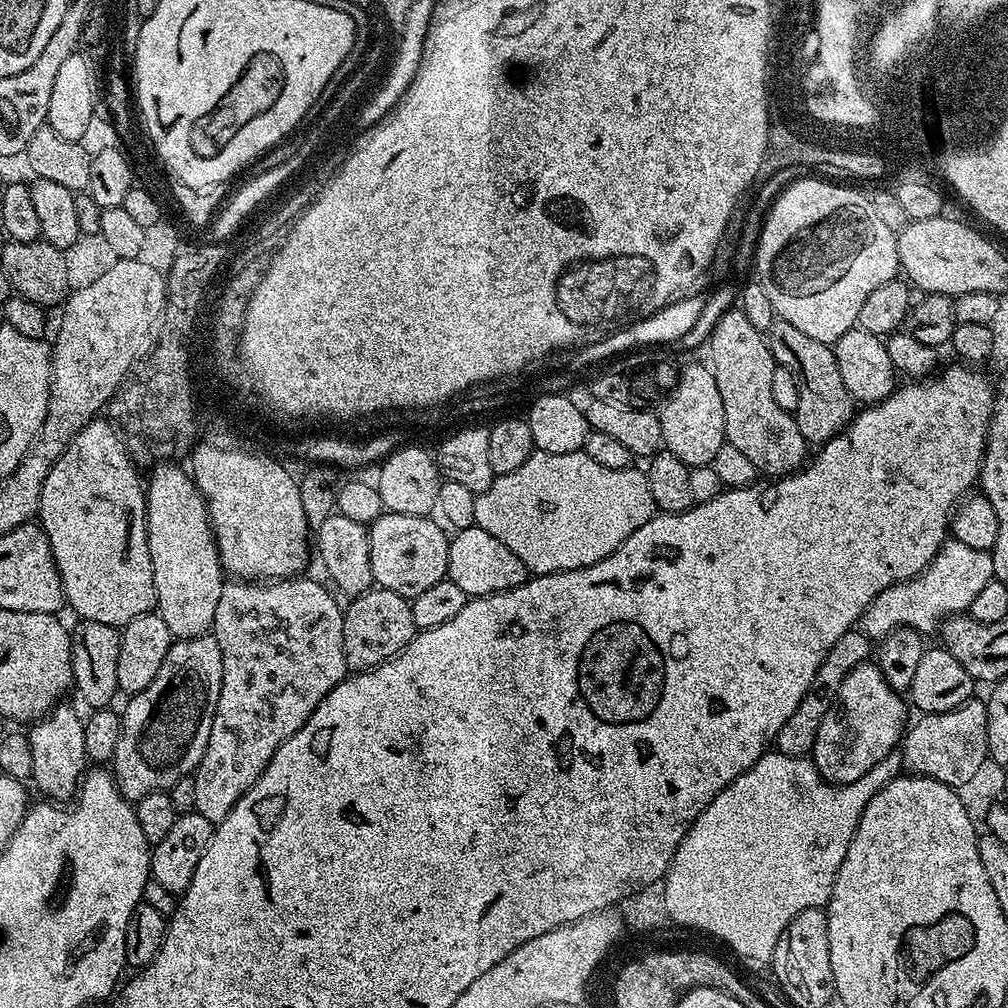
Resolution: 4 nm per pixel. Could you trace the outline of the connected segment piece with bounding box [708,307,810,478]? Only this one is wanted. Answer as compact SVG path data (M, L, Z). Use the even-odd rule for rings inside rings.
M735 307L722 316L721 321L712 331L708 343L709 350L712 354L710 367L722 399L725 441L753 462L761 475L768 478L791 476L809 459L810 445L805 440L802 430L798 430L795 415L782 410L782 406L779 406L777 399L774 398L773 380L778 365L768 348L765 335L751 325L749 318L739 307Z

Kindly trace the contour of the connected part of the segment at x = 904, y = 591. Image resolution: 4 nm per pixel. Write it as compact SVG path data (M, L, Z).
M945 539L940 553L919 576L891 584L874 598L872 605L860 615L859 631L873 642L883 640L896 628L914 628L921 634L935 633L948 617L967 613L970 602L974 602L974 597L986 587L986 582L994 578L993 570L991 552L970 550L970 546L963 542Z

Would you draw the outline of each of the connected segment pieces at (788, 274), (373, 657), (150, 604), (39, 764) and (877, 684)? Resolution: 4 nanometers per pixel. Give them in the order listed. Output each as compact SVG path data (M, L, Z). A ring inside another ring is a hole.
M796 179L773 200L756 244L755 279L766 290L766 298L770 298L770 306L774 306L779 319L790 322L790 326L817 342L832 346L842 334L857 327L858 310L870 290L878 290L878 286L897 279L900 272L897 233L882 222L875 203L858 189L810 179Z
M373 586L360 596L349 599L343 609L342 646L346 662L353 673L366 672L377 668L391 656L396 656L416 636L418 629L414 626L414 614L411 603L405 597Z
M94 418L84 428L78 430L78 434L66 446L66 450L46 474L46 482L42 482L42 494L40 495L40 510L38 513L38 523L44 529L46 538L50 542L50 550L54 562L60 571L60 581L64 587L64 598L67 607L73 608L77 612L80 620L89 620L90 622L102 622L106 626L114 626L123 629L125 624L134 622L142 614L153 611L156 606L156 591L154 590L154 570L152 569L152 559L148 549L148 521L146 519L146 488L142 483L142 476L136 473L136 468L132 465L132 456L128 453L126 445L120 441L121 433L111 424Z
M61 702L52 709L46 716L40 717L31 725L32 729L27 729L26 735L30 742L30 759L34 762L34 770L30 777L31 783L36 783L36 788L41 792L41 797L47 798L52 802L68 802L75 797L82 777L85 775L86 761L86 734L84 733L84 720L68 702Z
M865 662L854 666L854 670L850 670L850 674L846 674L846 678L842 678L842 686L836 695L836 701L830 706L830 710L826 710L826 718L822 718L822 726L818 726L818 734L814 738L814 746L810 753L810 759L816 765L817 770L820 772L822 779L827 780L829 784L849 784L858 778L862 778L862 774L866 774L878 762L882 762L886 758L886 754L897 751L898 745L901 743L902 737L906 731L906 723L904 719L907 718L909 709L906 707L906 700L901 693L895 692L890 686L890 682L886 682L886 678L882 674L879 663Z

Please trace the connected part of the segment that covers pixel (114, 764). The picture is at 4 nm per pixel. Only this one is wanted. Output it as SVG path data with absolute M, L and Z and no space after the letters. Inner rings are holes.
M211 634L195 636L189 640L176 640L162 662L162 670L146 686L146 690L135 693L132 700L122 708L118 746L110 761L110 771L116 787L130 801L141 800L146 794L168 792L185 778L195 773L198 762L206 750L210 738L210 726L214 722L214 710L222 682L222 654L218 642Z

